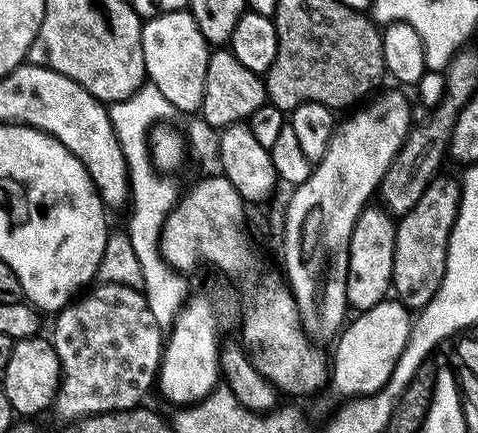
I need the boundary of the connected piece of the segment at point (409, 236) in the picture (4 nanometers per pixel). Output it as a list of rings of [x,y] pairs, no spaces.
[[[439,174],[425,188],[416,206],[397,221],[391,285],[395,297],[408,309],[419,310],[425,307],[441,284],[447,244],[458,216],[460,200],[461,183],[456,178],[454,180],[450,176]]]

